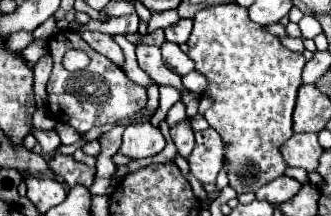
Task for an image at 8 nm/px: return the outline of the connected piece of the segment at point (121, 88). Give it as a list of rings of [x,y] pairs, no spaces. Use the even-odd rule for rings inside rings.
[[[74,31],[58,33],[48,41],[50,55],[54,59],[54,69],[48,81],[48,109],[52,109],[52,115],[60,123],[68,123],[74,127],[78,133],[86,133],[92,127],[104,127],[104,125],[114,125],[126,117],[132,117],[136,111],[140,111],[146,105],[146,89],[138,83],[134,83],[124,69],[114,65],[108,57],[102,53],[94,51],[82,37]],[[70,49],[80,49],[90,57],[90,63],[86,69],[70,73],[64,69],[62,59],[64,53]]]

